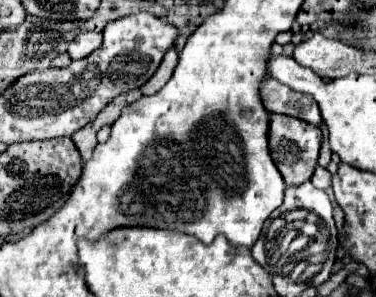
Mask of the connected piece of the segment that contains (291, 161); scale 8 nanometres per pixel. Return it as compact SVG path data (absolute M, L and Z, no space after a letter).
M271 114L271 118L269 118L269 150L271 150L271 158L287 186L299 186L311 178L311 174L317 166L319 146L321 146L319 126L301 122L297 118L289 118L285 114Z

